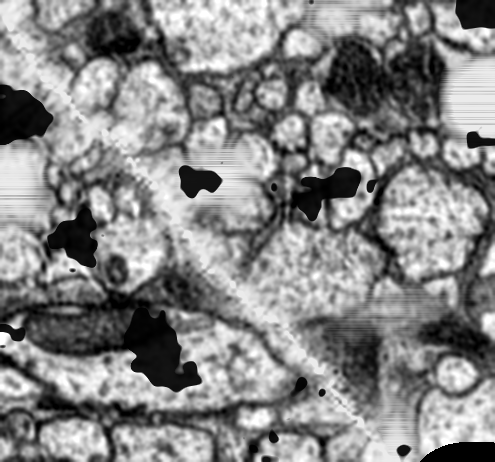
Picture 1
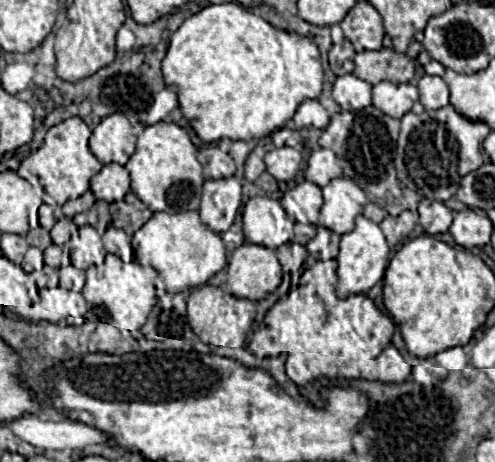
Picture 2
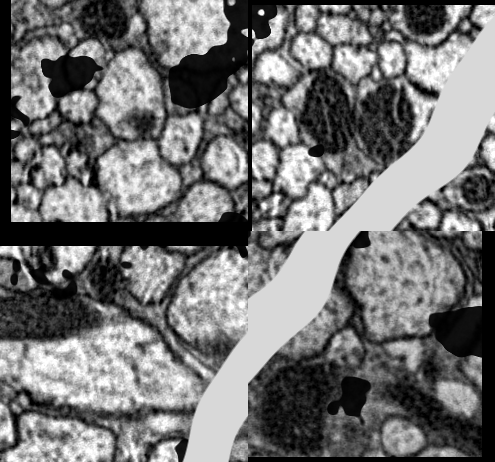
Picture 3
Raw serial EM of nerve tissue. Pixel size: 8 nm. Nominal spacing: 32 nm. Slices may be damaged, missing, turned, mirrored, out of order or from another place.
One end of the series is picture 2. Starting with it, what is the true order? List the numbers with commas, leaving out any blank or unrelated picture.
2, 3, 1

